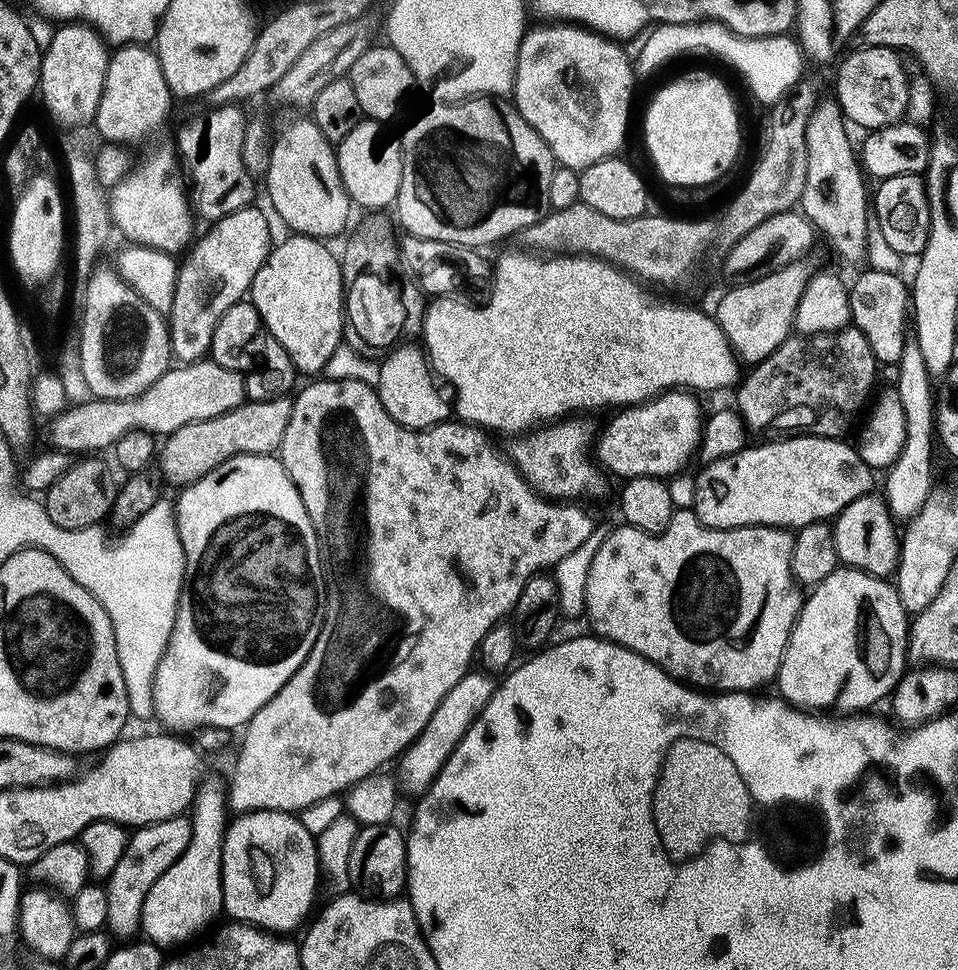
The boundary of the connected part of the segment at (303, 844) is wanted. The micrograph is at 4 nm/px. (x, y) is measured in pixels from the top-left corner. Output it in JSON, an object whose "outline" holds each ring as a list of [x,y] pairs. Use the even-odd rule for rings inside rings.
{"outline":[[[258,811],[237,815],[224,830],[224,912],[232,915],[229,917],[233,921],[263,928],[265,932],[292,934],[288,932],[309,919],[316,887],[322,884],[316,839],[300,818],[290,812]]]}

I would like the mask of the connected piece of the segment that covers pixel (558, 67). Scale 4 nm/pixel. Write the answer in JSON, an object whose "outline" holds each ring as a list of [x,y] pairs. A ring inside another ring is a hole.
{"outline":[[[544,22],[539,25],[541,28],[525,31],[524,40],[520,43],[520,53],[516,59],[516,87],[514,89],[514,103],[522,118],[538,130],[538,134],[550,146],[552,155],[556,157],[561,165],[568,168],[583,170],[594,162],[606,160],[617,155],[616,152],[624,144],[624,135],[628,132],[628,107],[632,104],[632,80],[634,81],[633,61],[630,56],[623,52],[621,45],[614,39],[599,35],[593,31],[585,30],[574,23],[565,22]]]}

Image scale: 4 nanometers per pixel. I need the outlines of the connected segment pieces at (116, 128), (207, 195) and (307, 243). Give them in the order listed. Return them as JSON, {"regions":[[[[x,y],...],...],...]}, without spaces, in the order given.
{"regions":[[[[126,44],[109,55],[104,93],[96,111],[94,128],[107,143],[133,146],[144,141],[167,118],[172,103],[174,97],[155,51],[144,44]]],[[[232,102],[213,107],[208,121],[190,121],[181,130],[180,137],[174,141],[179,159],[190,181],[191,207],[200,216],[204,215],[208,222],[221,220],[223,216],[229,216],[234,210],[249,207],[253,203],[252,195],[256,192],[255,186],[252,185],[255,184],[254,177],[248,173],[242,160],[246,113],[235,106],[240,107]]],[[[288,234],[284,241],[277,243],[269,251],[266,262],[254,274],[254,282],[250,289],[250,299],[258,310],[261,325],[267,335],[280,343],[282,350],[290,354],[297,373],[323,373],[330,356],[342,345],[346,330],[346,285],[341,261],[327,248],[323,239],[314,236]]]]}

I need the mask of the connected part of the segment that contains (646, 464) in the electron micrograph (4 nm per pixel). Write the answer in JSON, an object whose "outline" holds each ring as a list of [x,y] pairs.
{"outline":[[[669,390],[661,392],[659,396],[644,401],[642,404],[625,407],[617,411],[616,416],[608,424],[604,433],[599,433],[594,444],[594,456],[597,461],[613,477],[631,478],[634,476],[658,476],[669,478],[675,472],[680,472],[688,464],[691,456],[697,455],[700,447],[700,434],[704,430],[705,417],[700,416],[700,404],[695,400],[697,397],[688,390]]]}

